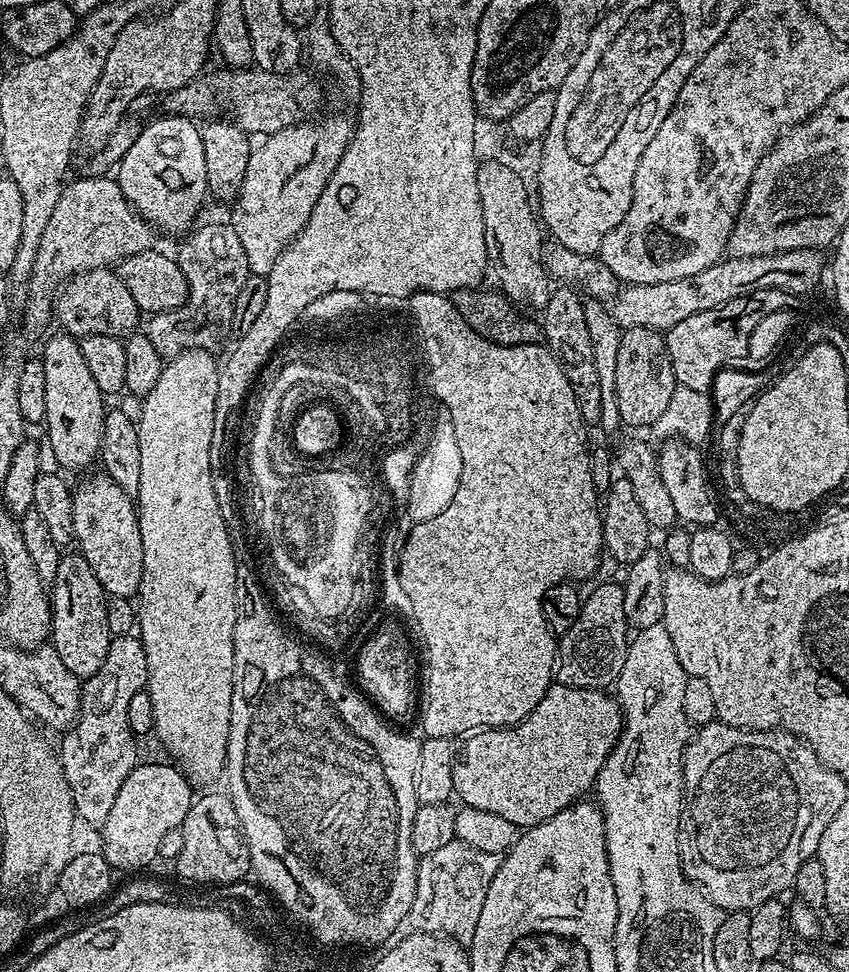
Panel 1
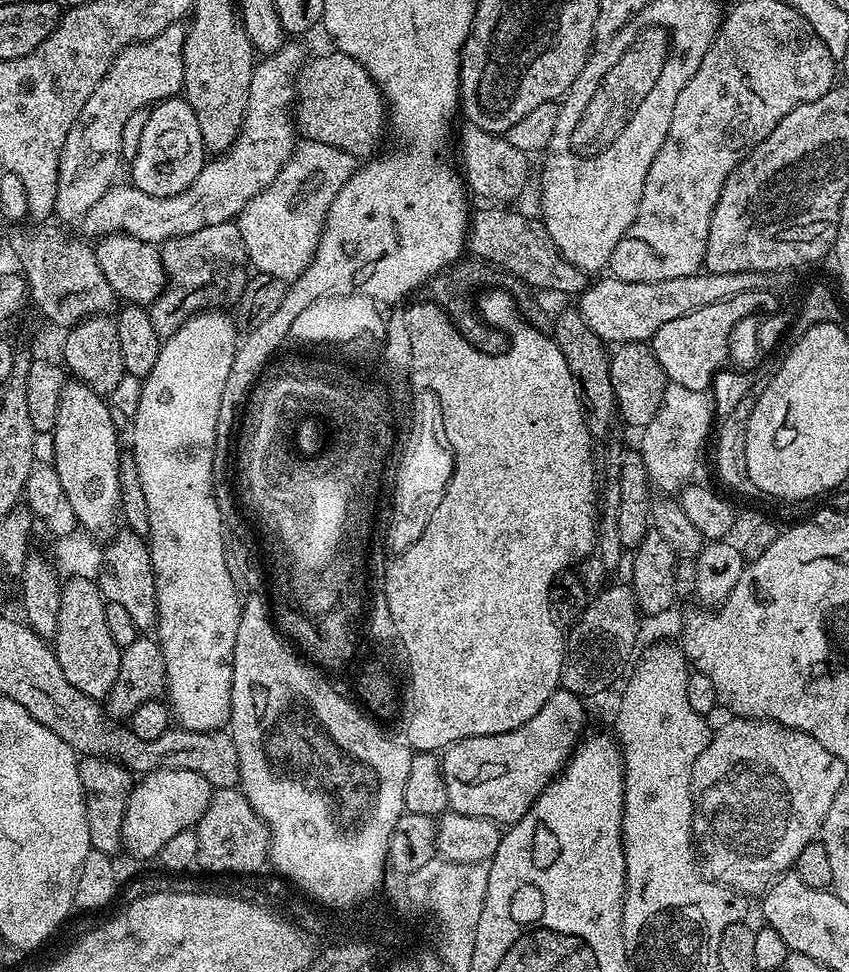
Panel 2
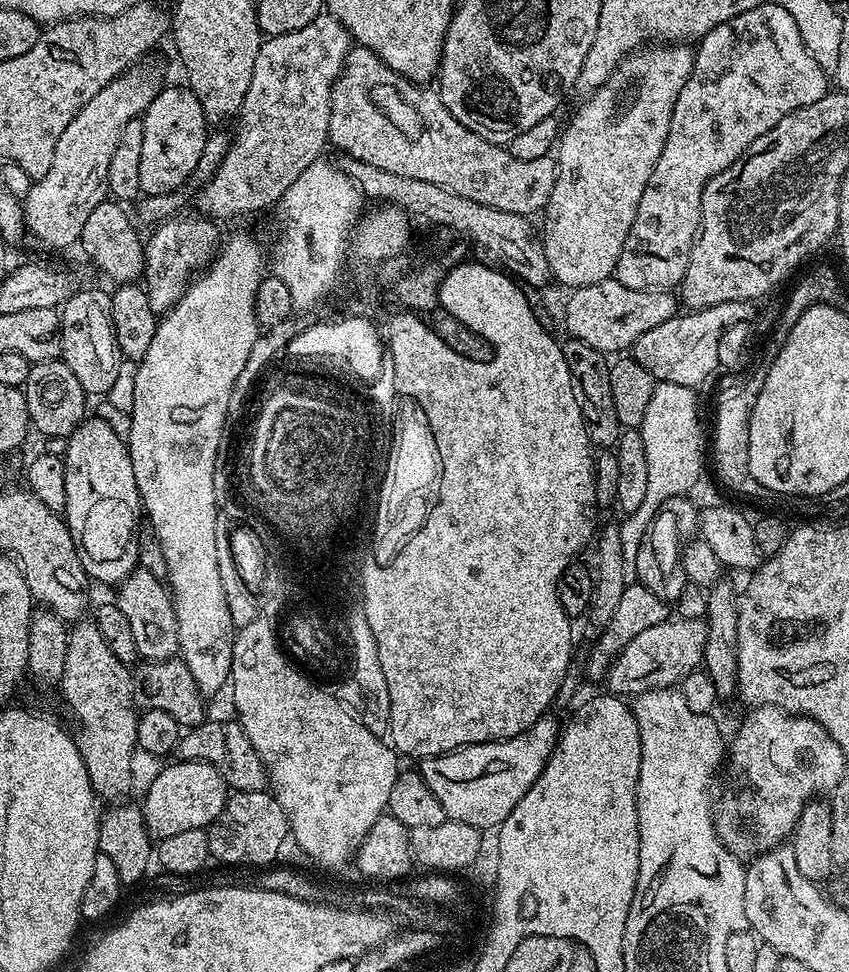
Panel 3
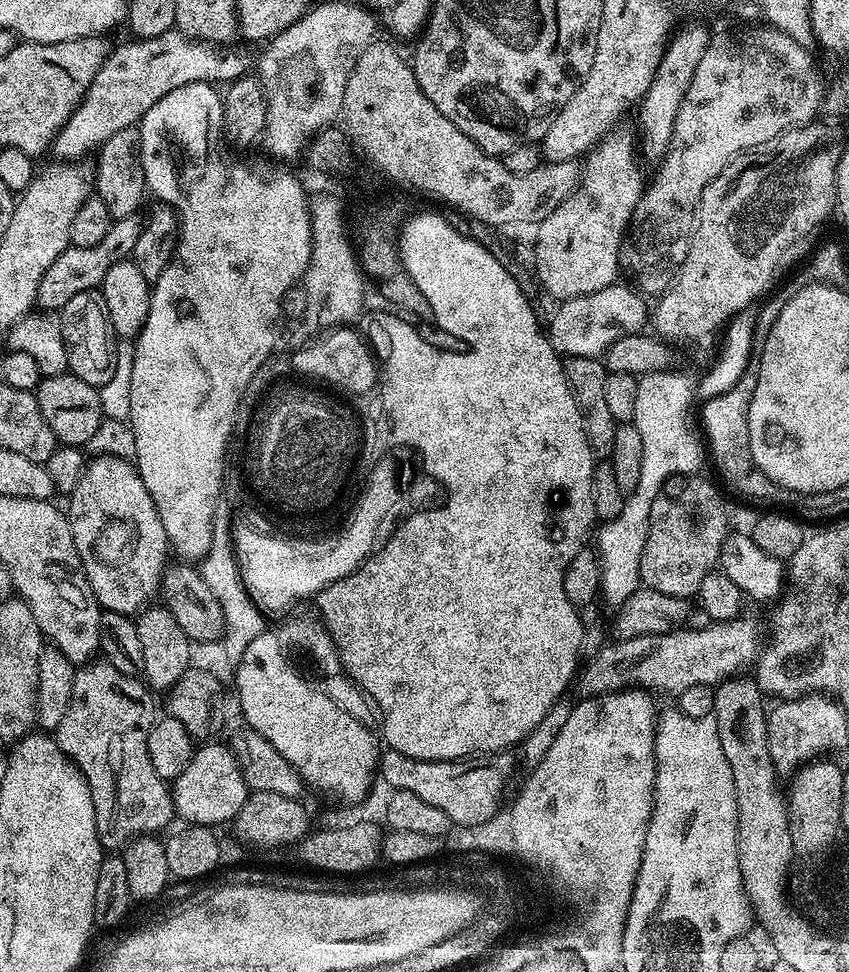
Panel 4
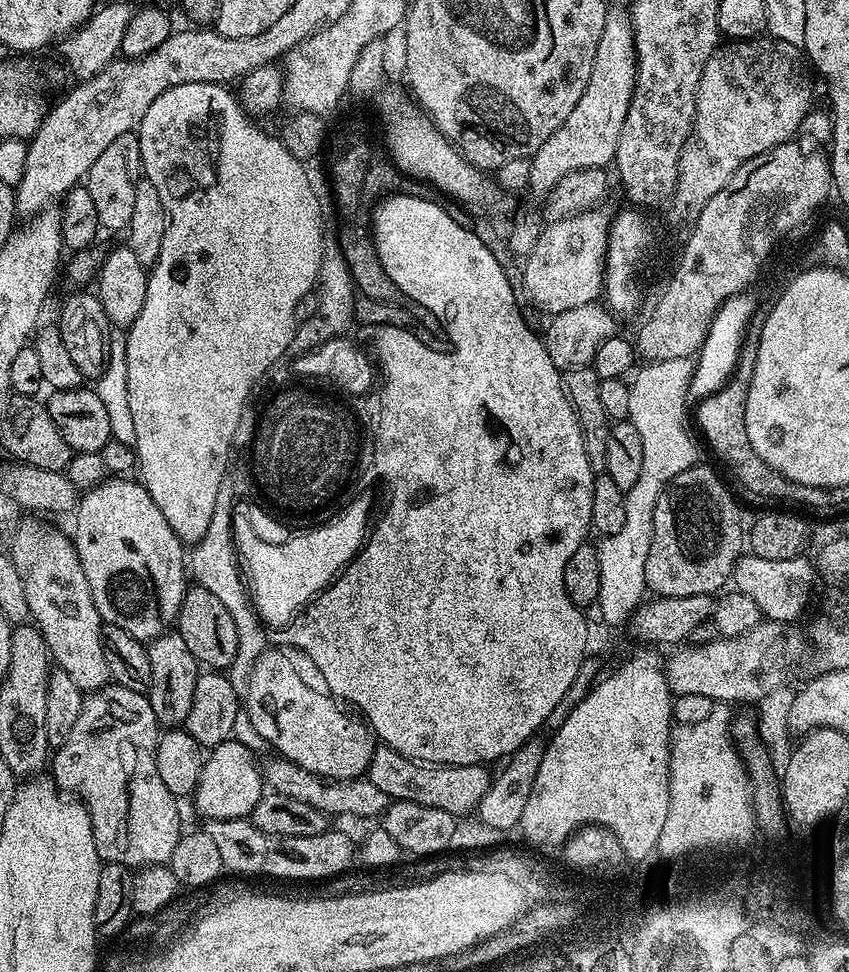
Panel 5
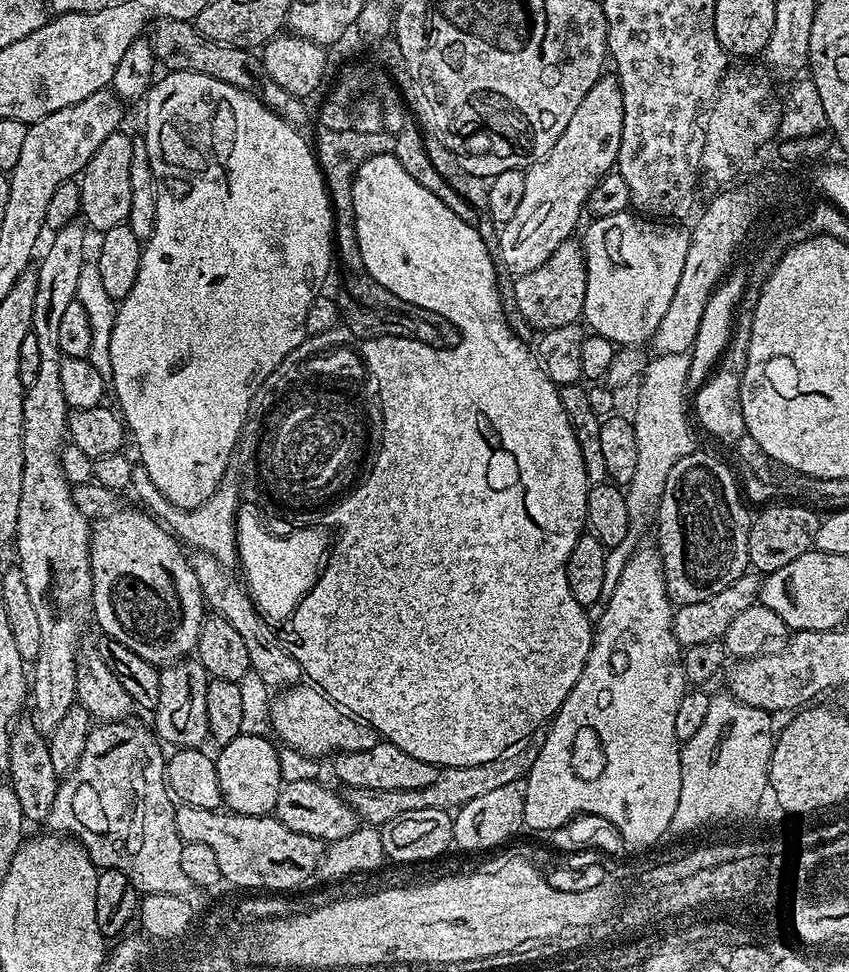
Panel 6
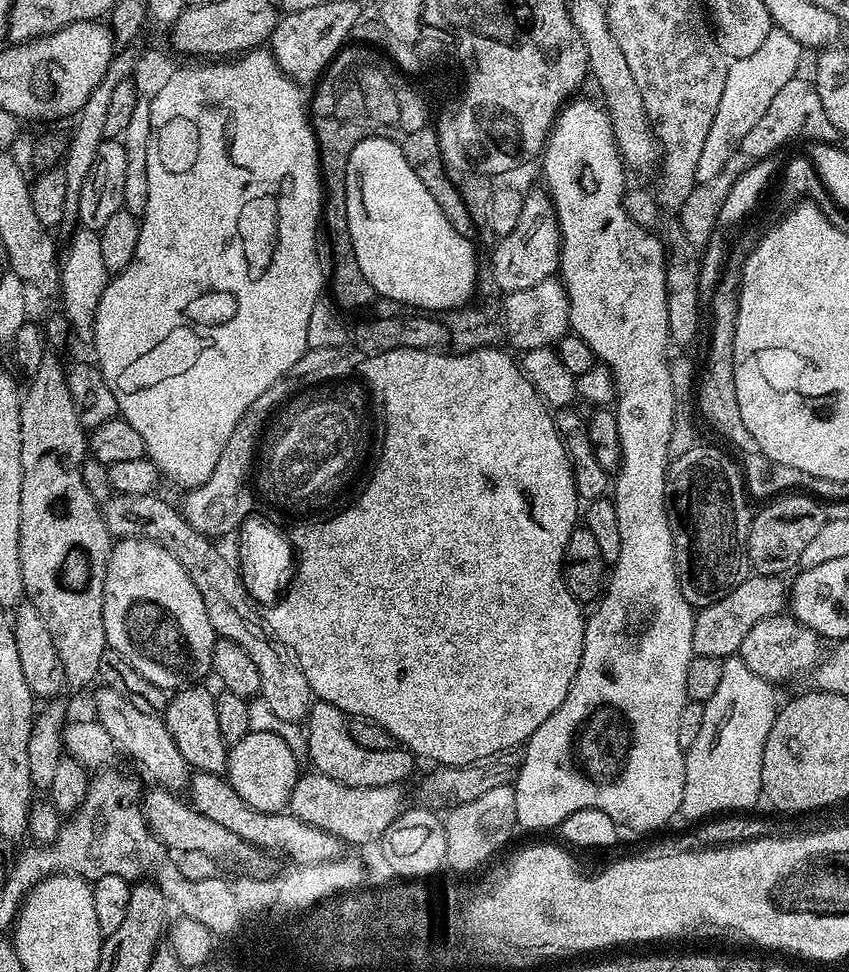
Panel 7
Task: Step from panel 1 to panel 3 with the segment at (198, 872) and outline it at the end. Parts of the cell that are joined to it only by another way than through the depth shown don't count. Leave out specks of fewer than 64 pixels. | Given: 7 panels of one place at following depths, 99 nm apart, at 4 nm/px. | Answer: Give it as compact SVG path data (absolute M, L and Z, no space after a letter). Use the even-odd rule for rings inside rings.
M233 791L229 795L226 806L214 823L207 829L208 841L210 842L210 857L213 861L224 866L272 866L277 863L280 851L284 848L284 843L289 843L290 829L288 826L288 816L284 813L284 808L276 801L276 797L271 791L262 792L237 792Z

